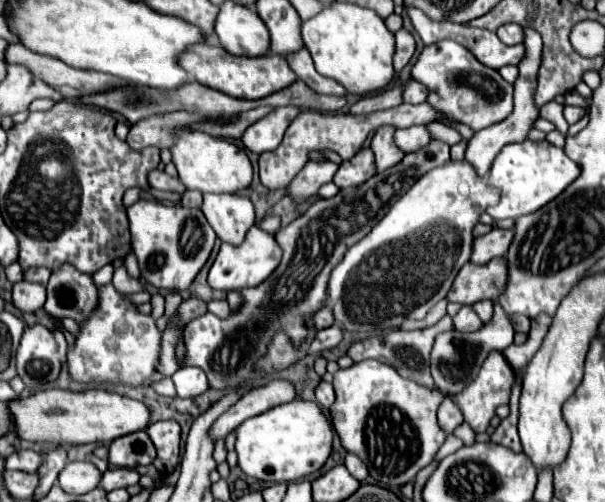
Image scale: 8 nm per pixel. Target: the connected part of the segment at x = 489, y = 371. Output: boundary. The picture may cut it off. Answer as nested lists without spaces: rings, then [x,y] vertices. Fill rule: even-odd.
[[[493,350],[493,352],[487,356],[487,360],[483,362],[479,376],[477,376],[469,386],[465,386],[463,392],[459,392],[459,394],[445,394],[445,396],[451,398],[451,400],[459,406],[459,410],[463,412],[465,422],[479,434],[479,432],[485,432],[485,430],[487,430],[491,418],[495,416],[497,406],[509,402],[513,384],[515,384],[515,372],[513,372],[513,368],[509,366],[509,362],[505,360],[505,356],[503,356],[501,352]]]

